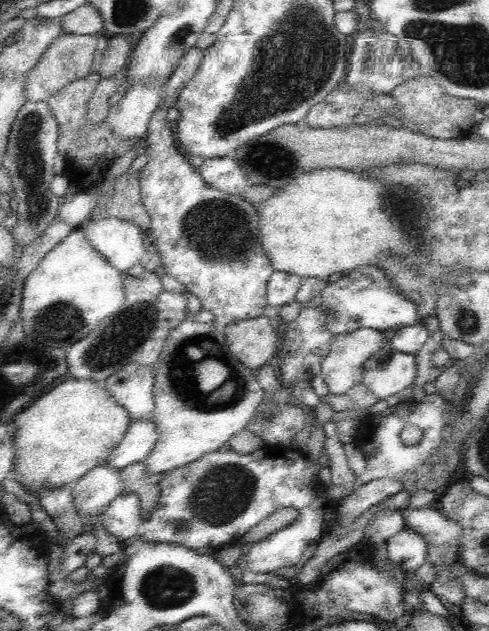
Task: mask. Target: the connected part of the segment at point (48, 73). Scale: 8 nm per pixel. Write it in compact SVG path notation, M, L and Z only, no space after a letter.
M61 32L51 45L41 54L37 65L28 73L25 97L29 101L43 101L64 88L67 83L89 75L93 67L93 54L97 48L97 38L93 35L77 35Z

